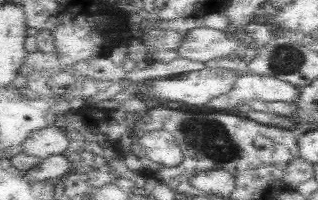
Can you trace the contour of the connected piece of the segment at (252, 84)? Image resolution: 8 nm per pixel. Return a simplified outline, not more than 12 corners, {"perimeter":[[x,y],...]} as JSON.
{"perimeter":[[242,70],[233,89],[210,98],[216,112],[241,111],[258,100],[290,103],[300,88]]}

